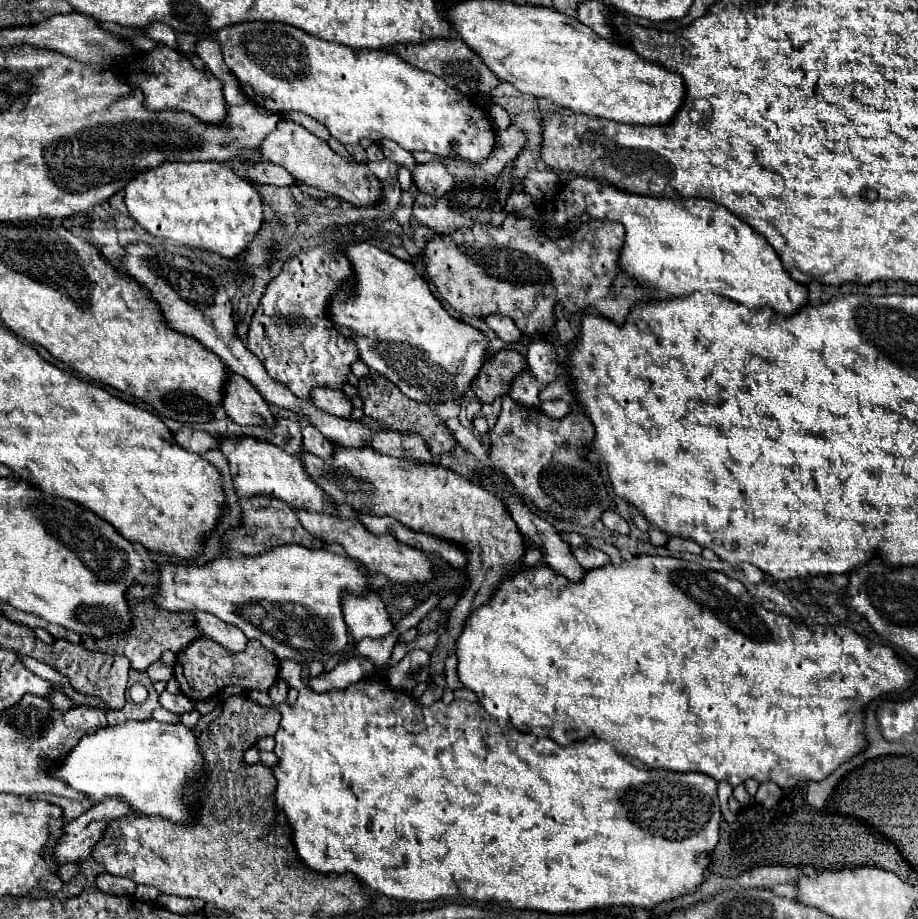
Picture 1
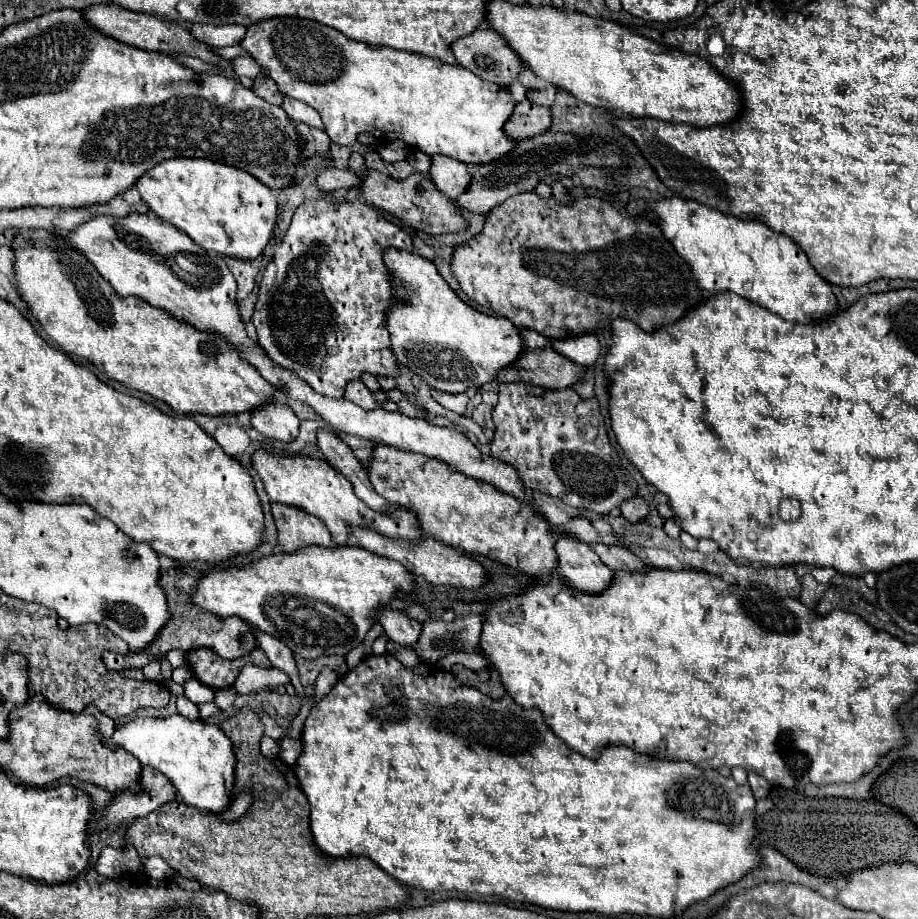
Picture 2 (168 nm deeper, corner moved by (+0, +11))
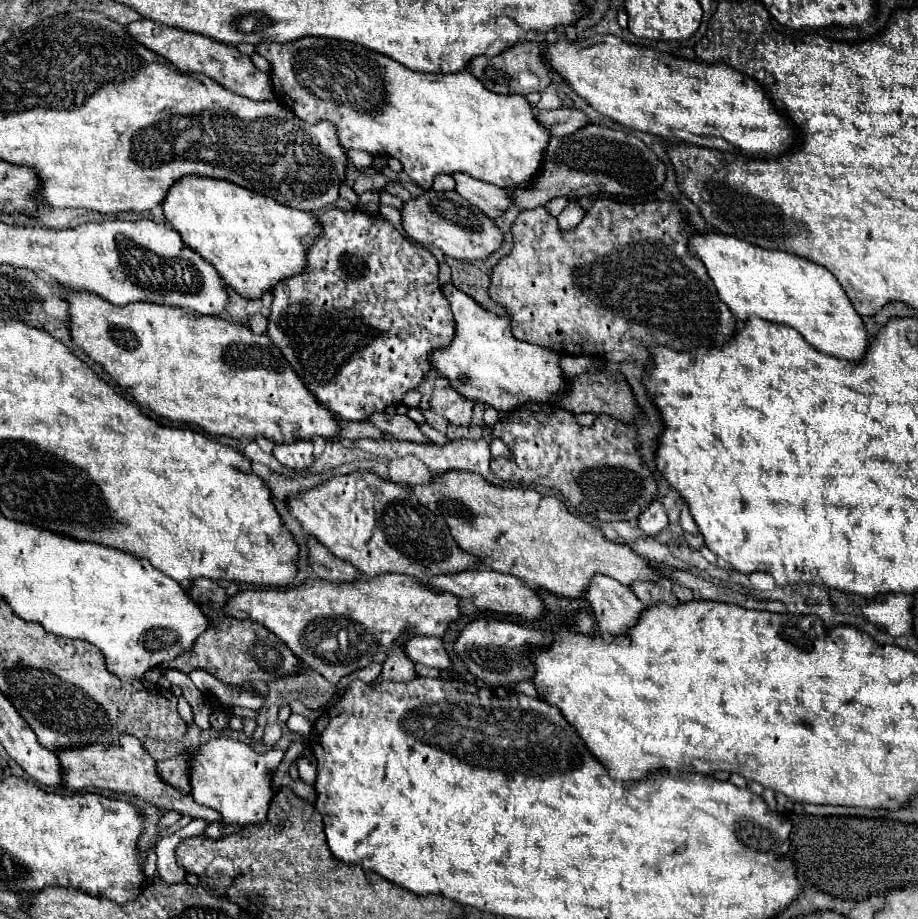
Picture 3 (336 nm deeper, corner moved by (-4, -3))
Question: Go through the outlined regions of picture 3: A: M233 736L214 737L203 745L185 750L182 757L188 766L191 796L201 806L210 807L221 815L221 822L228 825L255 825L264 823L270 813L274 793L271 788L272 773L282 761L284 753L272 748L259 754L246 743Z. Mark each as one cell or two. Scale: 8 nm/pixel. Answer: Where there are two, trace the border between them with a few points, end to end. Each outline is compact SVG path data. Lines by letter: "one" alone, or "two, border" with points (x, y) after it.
A: one

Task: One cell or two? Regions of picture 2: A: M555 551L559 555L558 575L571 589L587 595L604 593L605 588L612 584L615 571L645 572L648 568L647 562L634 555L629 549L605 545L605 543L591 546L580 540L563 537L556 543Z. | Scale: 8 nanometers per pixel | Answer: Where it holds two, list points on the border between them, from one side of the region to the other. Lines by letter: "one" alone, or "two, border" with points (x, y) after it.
A: two, border (593, 546), (592, 549), (597, 556), (606, 565), (615, 570)

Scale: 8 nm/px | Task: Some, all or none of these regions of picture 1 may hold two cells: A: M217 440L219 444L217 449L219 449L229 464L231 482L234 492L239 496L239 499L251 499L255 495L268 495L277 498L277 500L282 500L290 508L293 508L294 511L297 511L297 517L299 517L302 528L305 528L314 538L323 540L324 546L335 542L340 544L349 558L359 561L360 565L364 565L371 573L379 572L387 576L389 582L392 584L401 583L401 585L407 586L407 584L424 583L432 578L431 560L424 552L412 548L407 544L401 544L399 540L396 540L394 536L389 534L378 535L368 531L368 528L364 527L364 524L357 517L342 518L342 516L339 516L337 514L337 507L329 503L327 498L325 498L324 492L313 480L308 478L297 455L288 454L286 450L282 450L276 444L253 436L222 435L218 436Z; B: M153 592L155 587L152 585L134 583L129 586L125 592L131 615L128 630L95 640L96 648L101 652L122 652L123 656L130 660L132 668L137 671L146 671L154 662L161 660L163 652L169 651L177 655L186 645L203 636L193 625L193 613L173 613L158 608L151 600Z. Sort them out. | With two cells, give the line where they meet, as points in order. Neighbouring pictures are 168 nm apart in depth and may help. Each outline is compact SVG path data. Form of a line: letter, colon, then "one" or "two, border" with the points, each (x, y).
A: two, border (296, 510), (317, 511), (337, 514)
B: one

